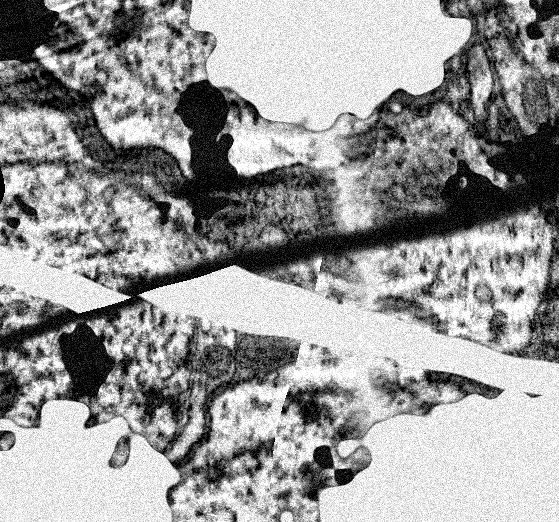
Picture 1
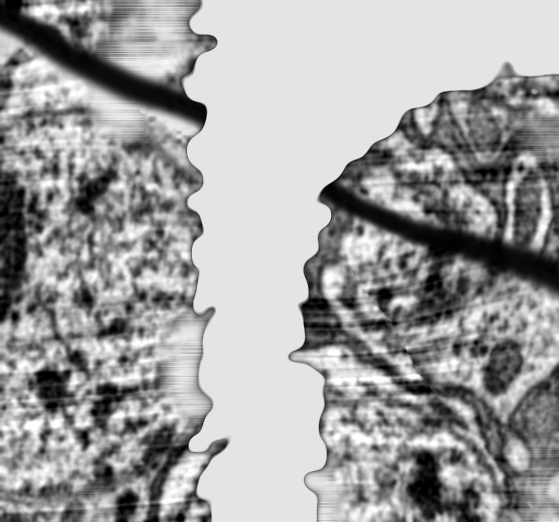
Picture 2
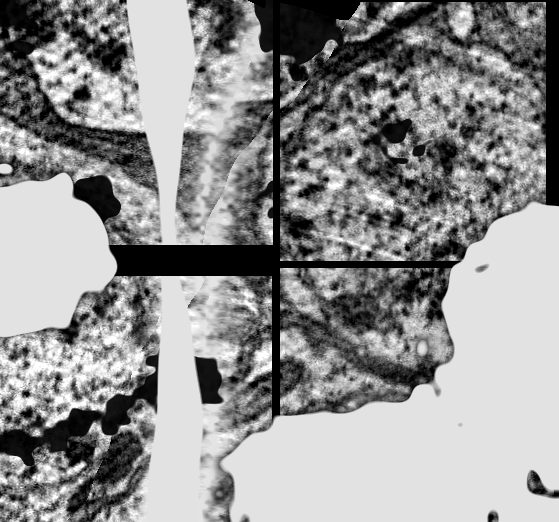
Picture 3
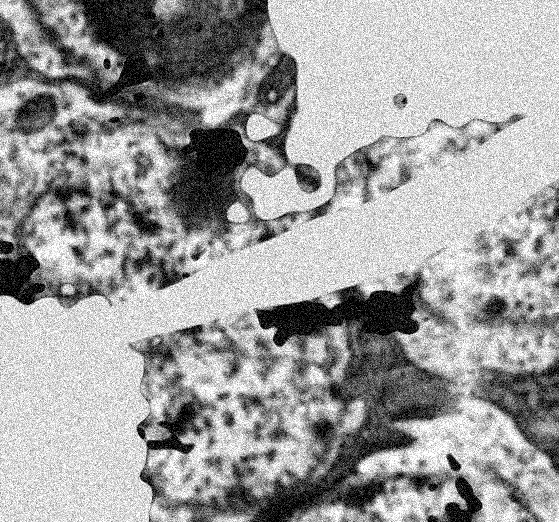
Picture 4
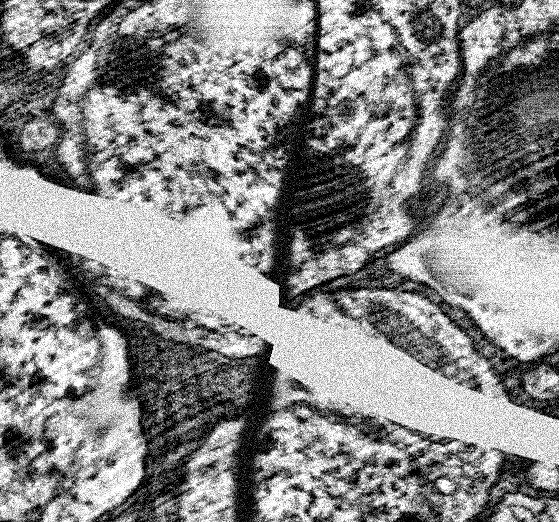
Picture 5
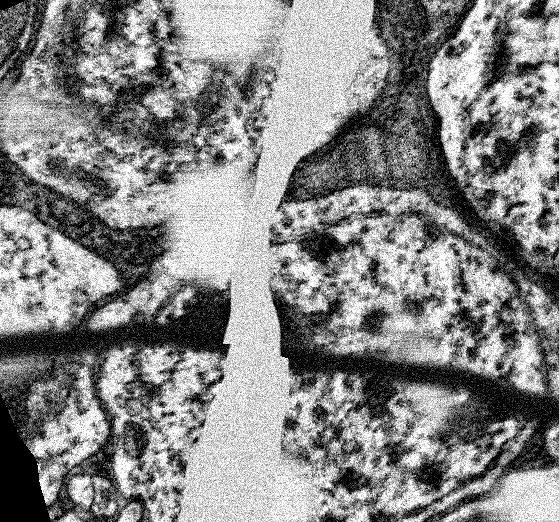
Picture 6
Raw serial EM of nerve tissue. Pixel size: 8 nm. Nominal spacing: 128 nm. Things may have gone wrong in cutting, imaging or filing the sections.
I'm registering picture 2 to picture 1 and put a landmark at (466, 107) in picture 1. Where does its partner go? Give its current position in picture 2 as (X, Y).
(418, 155)

